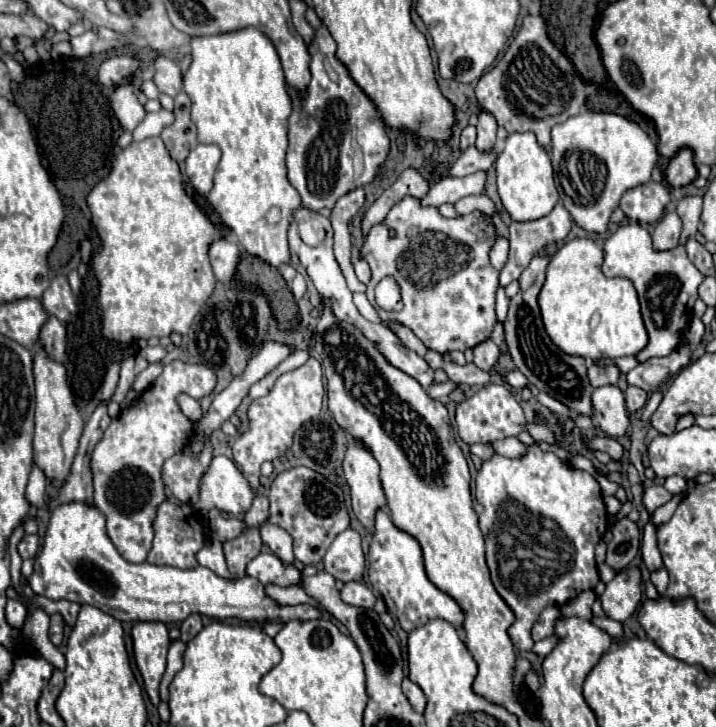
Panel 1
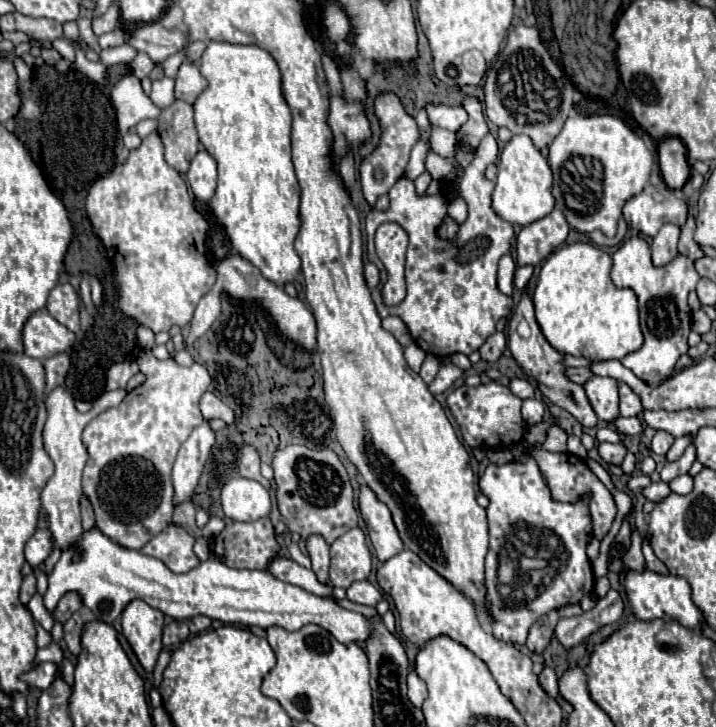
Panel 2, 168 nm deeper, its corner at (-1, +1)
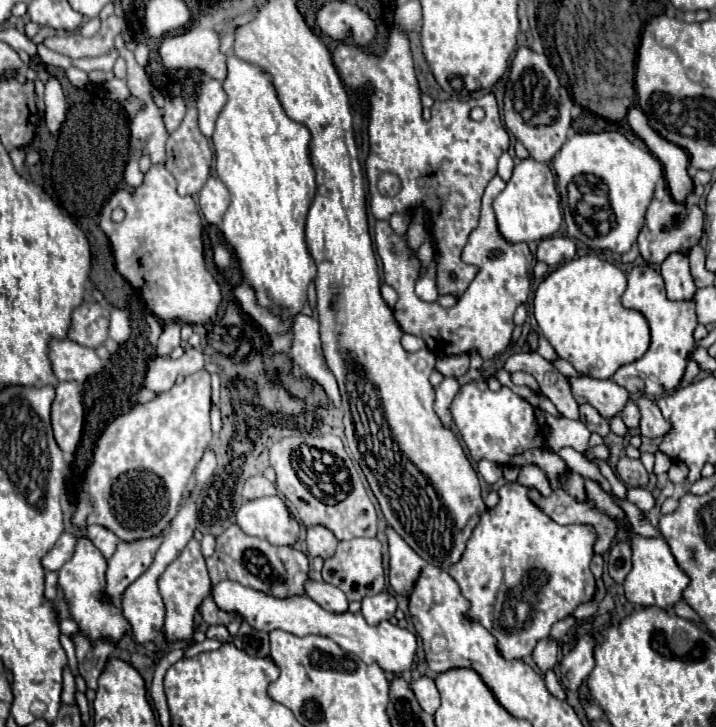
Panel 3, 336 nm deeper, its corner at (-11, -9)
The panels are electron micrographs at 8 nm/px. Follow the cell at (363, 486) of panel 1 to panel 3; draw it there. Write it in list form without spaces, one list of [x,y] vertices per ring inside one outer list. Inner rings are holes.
[[[392,528],[386,530],[388,536],[388,552],[390,552],[390,586],[394,592],[408,596],[422,572],[428,564],[420,558]]]

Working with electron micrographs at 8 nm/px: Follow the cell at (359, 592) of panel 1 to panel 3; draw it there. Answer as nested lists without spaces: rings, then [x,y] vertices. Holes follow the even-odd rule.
[[[380,592],[376,596],[368,596],[362,600],[362,616],[368,620],[368,624],[380,624],[384,620],[390,620],[396,612],[396,600],[388,592]]]

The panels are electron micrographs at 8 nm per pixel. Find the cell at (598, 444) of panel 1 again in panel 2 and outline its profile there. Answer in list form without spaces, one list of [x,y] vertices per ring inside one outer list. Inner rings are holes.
[[[602,442],[598,444],[598,452],[602,456],[602,460],[606,464],[622,464],[624,456],[626,456],[626,448],[624,444],[610,444],[610,442]]]

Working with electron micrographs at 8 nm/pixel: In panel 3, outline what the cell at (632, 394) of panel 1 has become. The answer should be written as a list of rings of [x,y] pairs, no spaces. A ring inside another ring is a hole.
[[[628,400],[628,404],[624,406],[624,410],[622,410],[622,420],[624,420],[624,424],[628,426],[628,428],[638,428],[638,422],[640,422],[640,410],[638,410],[638,406],[632,402],[632,400]]]

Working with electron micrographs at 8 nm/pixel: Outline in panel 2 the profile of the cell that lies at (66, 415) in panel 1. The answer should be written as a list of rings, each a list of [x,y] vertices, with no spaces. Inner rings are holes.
[[[56,386],[44,400],[46,404],[46,426],[42,432],[44,448],[54,462],[54,474],[48,480],[46,488],[42,490],[42,508],[48,512],[50,518],[50,532],[56,544],[64,550],[74,544],[82,536],[80,526],[80,496],[82,496],[82,468],[88,460],[86,448],[82,444],[82,430],[92,420],[92,416],[84,416],[76,410],[72,396],[64,386]]]

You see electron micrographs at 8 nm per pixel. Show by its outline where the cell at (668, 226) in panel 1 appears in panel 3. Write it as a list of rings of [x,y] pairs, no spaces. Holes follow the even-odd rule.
[[[672,254],[660,264],[660,274],[666,282],[666,292],[670,300],[692,300],[696,286],[690,276],[688,256]]]

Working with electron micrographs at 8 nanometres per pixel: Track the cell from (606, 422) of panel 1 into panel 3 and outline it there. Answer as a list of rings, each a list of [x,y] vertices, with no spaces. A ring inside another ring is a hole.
[[[568,376],[568,382],[574,400],[578,404],[588,402],[606,420],[618,414],[618,410],[622,410],[630,398],[628,392],[612,380],[596,380],[590,376]]]

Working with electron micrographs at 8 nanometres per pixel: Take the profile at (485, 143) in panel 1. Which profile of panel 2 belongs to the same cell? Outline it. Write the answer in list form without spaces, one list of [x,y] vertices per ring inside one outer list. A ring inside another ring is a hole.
[[[488,132],[480,146],[476,148],[474,152],[474,160],[468,164],[468,172],[464,172],[464,178],[460,182],[462,186],[462,196],[464,196],[464,202],[468,204],[468,218],[466,222],[460,224],[460,230],[456,234],[454,240],[444,240],[438,236],[438,228],[442,226],[442,220],[446,216],[446,200],[438,196],[418,196],[416,194],[416,188],[414,188],[414,182],[408,180],[408,178],[400,178],[388,192],[390,196],[390,208],[380,212],[380,210],[370,210],[368,216],[366,216],[366,236],[368,236],[368,258],[370,262],[374,262],[378,268],[380,268],[380,284],[372,290],[372,300],[376,304],[376,310],[380,314],[380,318],[386,318],[386,316],[398,316],[402,318],[406,324],[408,324],[408,330],[414,338],[414,342],[424,348],[428,354],[434,354],[434,356],[450,356],[450,354],[456,354],[456,352],[462,352],[462,354],[470,354],[474,350],[478,350],[486,338],[490,334],[496,332],[496,322],[500,318],[508,318],[512,308],[514,308],[514,302],[512,298],[504,296],[498,288],[496,288],[496,270],[498,270],[498,260],[502,254],[510,252],[510,244],[512,244],[512,236],[514,236],[514,230],[512,230],[512,224],[498,218],[498,214],[494,214],[494,208],[492,208],[492,192],[494,192],[494,182],[488,182],[484,178],[484,170],[490,162],[496,162],[496,156],[498,156],[498,144],[496,144],[496,138]],[[384,222],[396,222],[400,224],[406,232],[408,232],[408,250],[406,250],[406,286],[408,286],[408,294],[404,298],[404,302],[400,306],[394,306],[394,308],[388,308],[382,304],[382,298],[380,298],[380,290],[382,290],[382,284],[386,280],[386,270],[384,270],[384,264],[380,262],[380,258],[376,256],[376,250],[374,250],[374,230],[384,224]]]

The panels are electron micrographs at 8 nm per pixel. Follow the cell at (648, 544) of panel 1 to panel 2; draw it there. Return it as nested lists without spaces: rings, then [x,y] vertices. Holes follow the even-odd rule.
[[[654,482],[654,484],[646,486],[646,488],[642,490],[642,494],[646,496],[646,500],[658,504],[658,502],[662,502],[662,498],[670,496],[670,488],[668,488],[664,482]]]

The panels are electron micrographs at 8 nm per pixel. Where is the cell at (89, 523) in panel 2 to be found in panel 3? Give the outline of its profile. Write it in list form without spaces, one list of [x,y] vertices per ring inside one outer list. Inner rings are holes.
[[[88,526],[88,538],[92,540],[92,544],[106,556],[110,558],[116,552],[118,546],[118,536],[112,534],[110,530],[102,528],[102,526]]]

